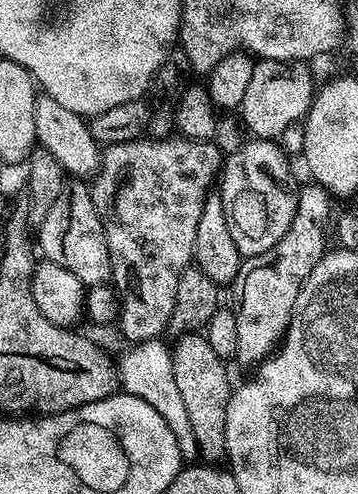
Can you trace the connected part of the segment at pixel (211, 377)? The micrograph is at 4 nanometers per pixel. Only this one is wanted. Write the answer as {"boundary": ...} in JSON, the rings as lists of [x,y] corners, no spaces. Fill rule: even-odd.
{"boundary":[[[203,334],[185,335],[176,341],[176,348],[170,351],[171,369],[174,382],[182,395],[190,426],[194,429],[199,458],[209,464],[216,465],[225,458],[226,449],[226,405],[234,390],[234,383],[228,380],[225,360],[210,349],[207,338]]]}

